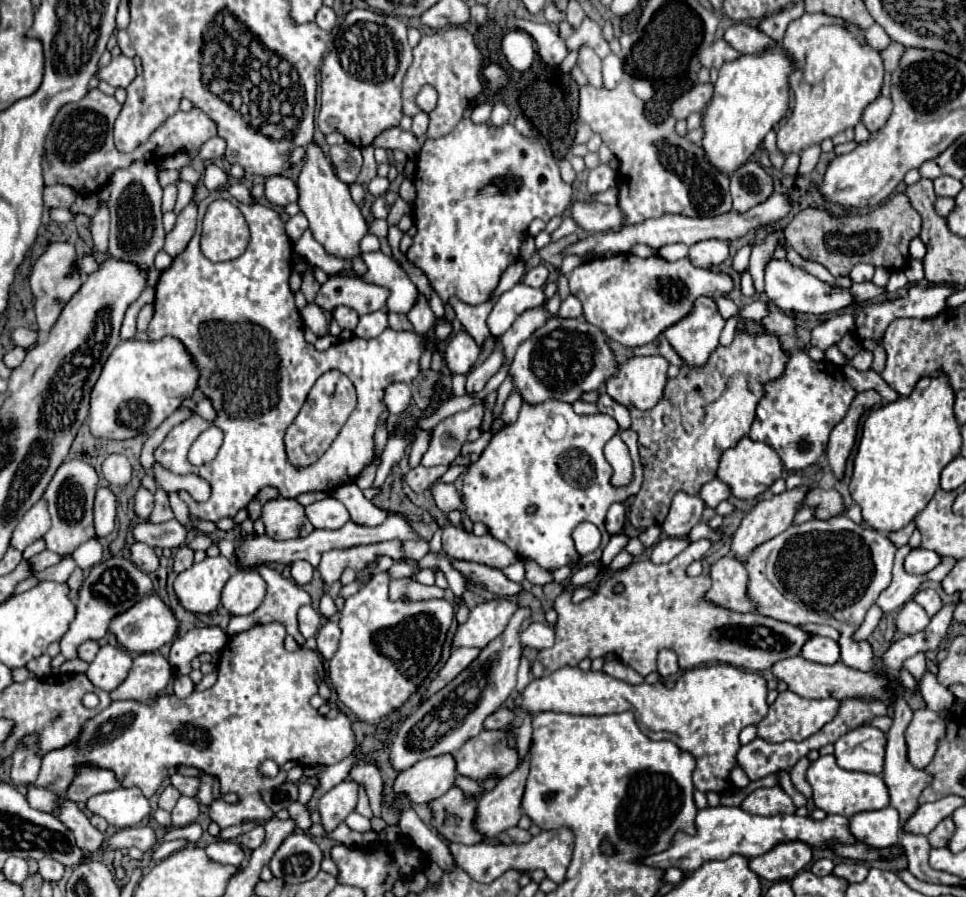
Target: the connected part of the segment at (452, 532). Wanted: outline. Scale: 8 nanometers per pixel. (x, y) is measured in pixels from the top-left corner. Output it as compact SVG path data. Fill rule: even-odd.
M455 525L443 527L443 549L449 557L483 563L489 567L505 567L519 557L505 543L499 543L493 535L477 537L473 533L461 533Z

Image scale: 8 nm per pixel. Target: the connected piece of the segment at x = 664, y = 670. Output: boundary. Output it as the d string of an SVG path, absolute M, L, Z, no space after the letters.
M661 649L657 655L657 673L663 679L669 679L679 673L679 663L677 663L677 653L671 649Z

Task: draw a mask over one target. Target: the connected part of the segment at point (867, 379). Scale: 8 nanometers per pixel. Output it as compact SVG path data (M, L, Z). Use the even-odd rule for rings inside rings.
M847 365L847 367L845 367L845 375L847 375L847 381L855 387L855 391L875 389L875 391L879 391L881 397L887 399L887 401L895 401L895 399L901 397L897 391L893 391L891 387L887 387L887 383L883 383L883 379L879 377L879 373L875 373L873 369L869 369L869 371L857 371L855 367Z

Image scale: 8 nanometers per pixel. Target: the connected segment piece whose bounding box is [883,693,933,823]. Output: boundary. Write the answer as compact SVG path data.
M897 693L897 701L895 701L895 717L893 717L893 725L887 733L887 755L885 755L885 769L883 769L883 781L889 789L889 797L891 797L891 807L895 807L901 815L901 823L905 823L917 809L919 809L919 795L921 791L933 781L933 777L923 771L923 769L917 769L909 763L909 757L907 757L907 743L905 743L905 729L909 727L911 723L911 717L913 717L913 711L907 707L905 699L901 697L901 693Z

